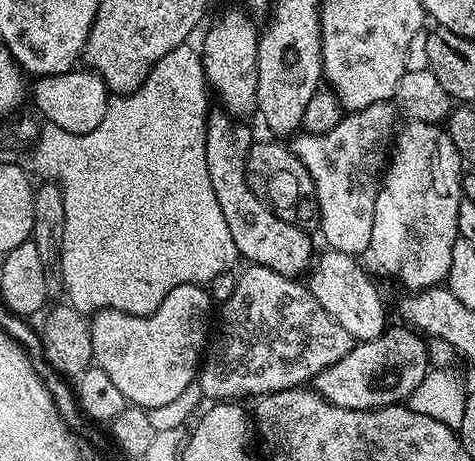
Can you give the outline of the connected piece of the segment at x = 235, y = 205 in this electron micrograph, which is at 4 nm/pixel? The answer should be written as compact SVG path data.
M224 110L210 111L205 122L207 170L211 174L215 198L219 198L219 210L223 210L223 218L227 218L227 230L231 230L231 238L242 261L267 266L284 276L300 277L310 271L315 256L309 241L310 233L291 222L283 222L283 218L276 216L246 184L245 163L255 136L245 124L248 123L244 119L230 116Z

